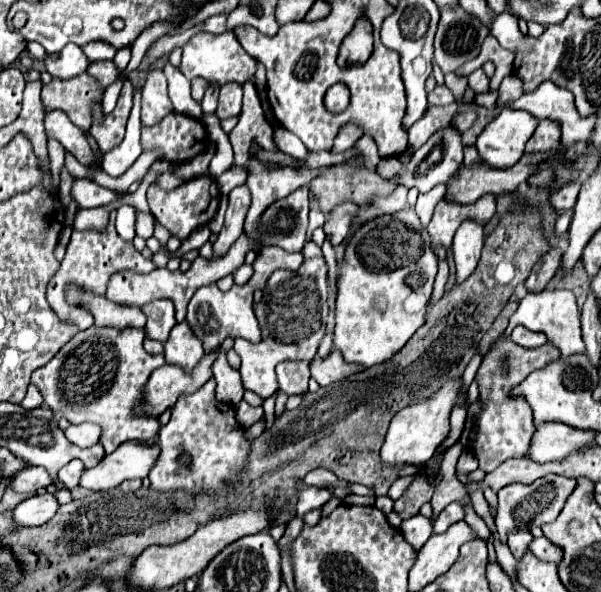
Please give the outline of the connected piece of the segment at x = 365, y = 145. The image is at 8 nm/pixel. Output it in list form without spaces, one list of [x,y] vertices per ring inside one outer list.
[[[362,135],[362,137],[354,143],[354,149],[360,151],[360,155],[370,163],[370,167],[376,167],[376,165],[378,165],[380,155],[378,155],[378,151],[376,151],[376,143],[372,141],[372,137]]]

